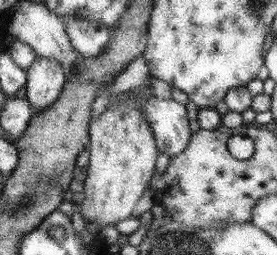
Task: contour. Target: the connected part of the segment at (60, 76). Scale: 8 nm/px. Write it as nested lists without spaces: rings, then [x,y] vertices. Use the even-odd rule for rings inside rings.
[[[36,57],[26,68],[26,84],[22,95],[29,101],[34,114],[47,108],[63,90],[66,72],[57,60]]]

